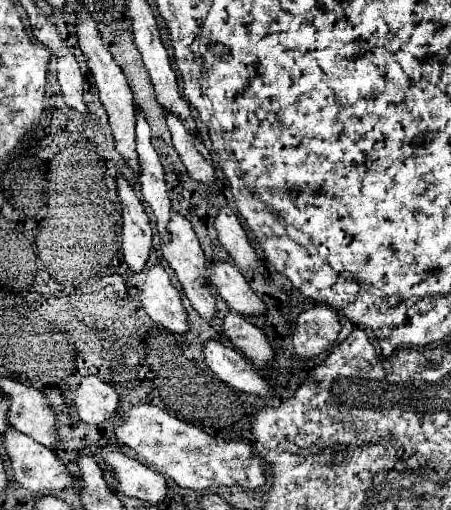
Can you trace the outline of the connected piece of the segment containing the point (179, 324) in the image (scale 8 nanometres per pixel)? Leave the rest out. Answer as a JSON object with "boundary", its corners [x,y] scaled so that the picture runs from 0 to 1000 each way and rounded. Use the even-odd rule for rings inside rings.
{"boundary":[[[355,520],[324,524],[324,551],[310,575],[315,602],[341,633],[355,633],[381,653],[412,653],[412,614],[390,563]]]}

